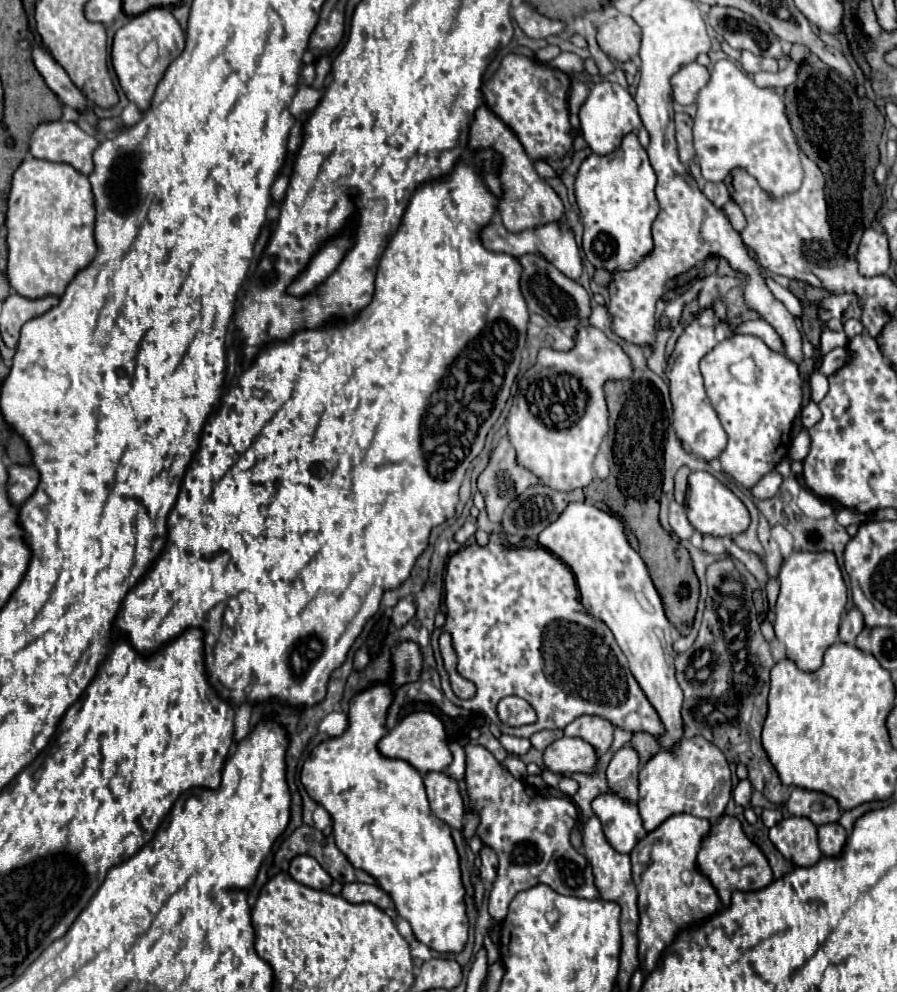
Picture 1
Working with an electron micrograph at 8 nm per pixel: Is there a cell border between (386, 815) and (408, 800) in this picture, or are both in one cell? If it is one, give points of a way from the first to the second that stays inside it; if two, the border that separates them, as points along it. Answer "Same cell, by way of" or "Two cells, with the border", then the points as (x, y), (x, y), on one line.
Same cell, by way of (398, 803)

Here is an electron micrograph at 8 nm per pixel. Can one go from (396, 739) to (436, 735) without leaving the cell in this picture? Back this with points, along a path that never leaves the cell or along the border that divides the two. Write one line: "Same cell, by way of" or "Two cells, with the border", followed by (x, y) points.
Same cell, by way of (414, 742)

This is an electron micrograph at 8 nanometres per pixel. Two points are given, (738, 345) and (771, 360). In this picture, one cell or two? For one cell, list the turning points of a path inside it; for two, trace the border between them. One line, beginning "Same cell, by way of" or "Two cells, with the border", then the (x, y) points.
Same cell, by way of (758, 352)

